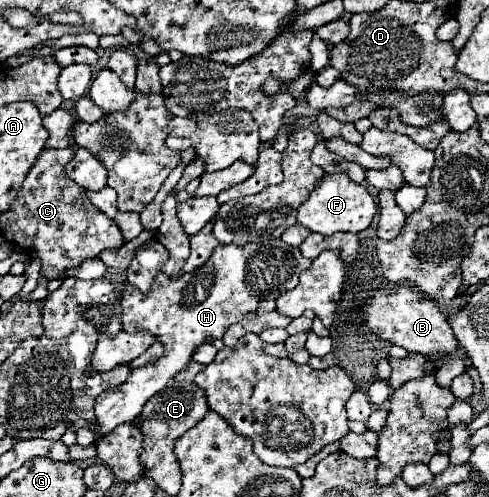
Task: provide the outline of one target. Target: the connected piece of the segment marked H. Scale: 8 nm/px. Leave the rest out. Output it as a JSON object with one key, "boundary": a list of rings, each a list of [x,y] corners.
{"boundary":[[[269,240],[261,244],[247,244],[243,248],[229,244],[217,246],[213,256],[197,270],[183,274],[179,280],[171,280],[159,272],[153,280],[149,294],[141,294],[135,286],[125,284],[121,292],[123,330],[147,330],[157,336],[165,346],[161,360],[143,368],[131,370],[129,378],[115,390],[107,390],[97,396],[95,416],[99,430],[97,438],[113,432],[119,424],[135,420],[141,414],[145,402],[193,360],[193,352],[205,344],[223,338],[231,324],[245,318],[253,318],[255,310],[265,296],[279,298],[283,292],[293,290],[299,282],[299,274],[311,266],[311,260],[301,254],[299,248],[285,244],[283,240]]]}

